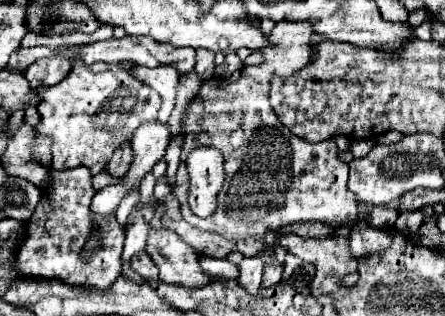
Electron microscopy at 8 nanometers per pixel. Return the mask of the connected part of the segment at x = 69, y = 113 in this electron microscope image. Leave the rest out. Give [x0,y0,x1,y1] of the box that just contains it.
[36,59,160,175]

